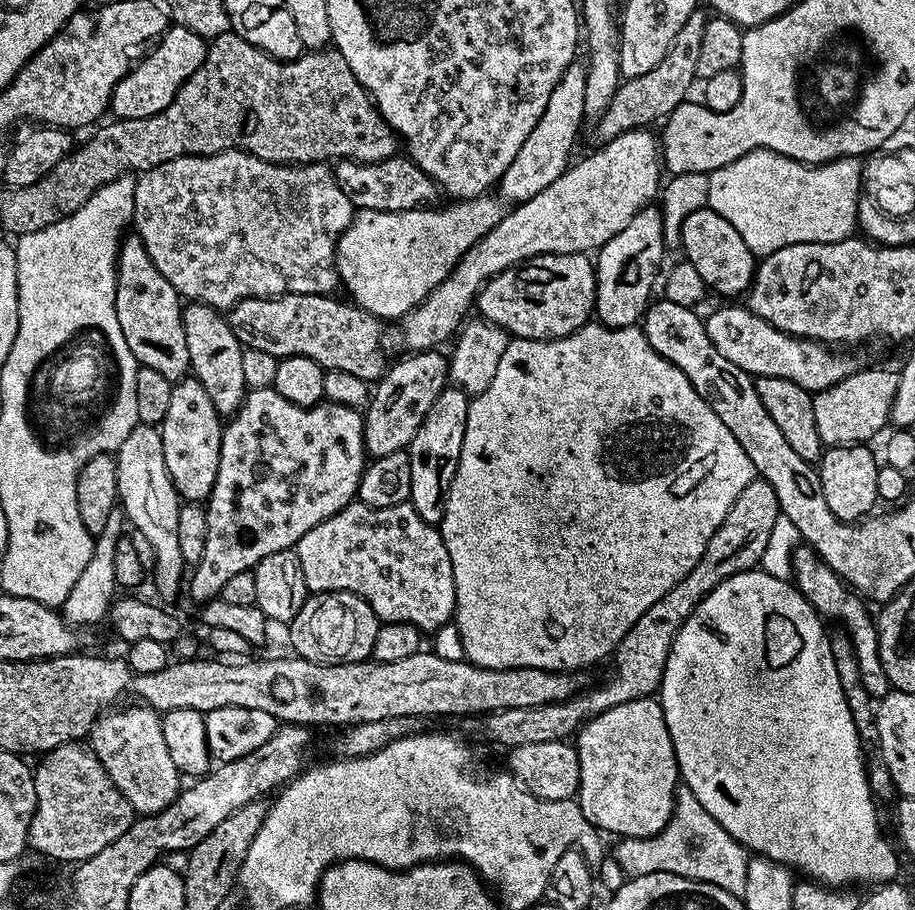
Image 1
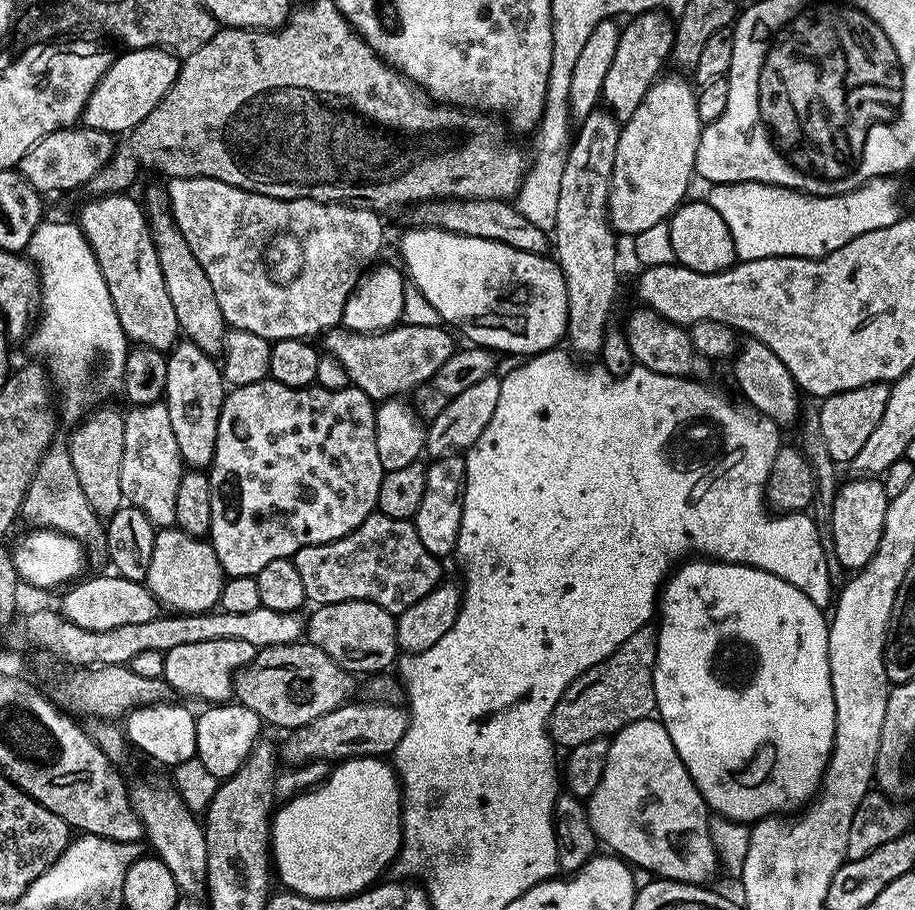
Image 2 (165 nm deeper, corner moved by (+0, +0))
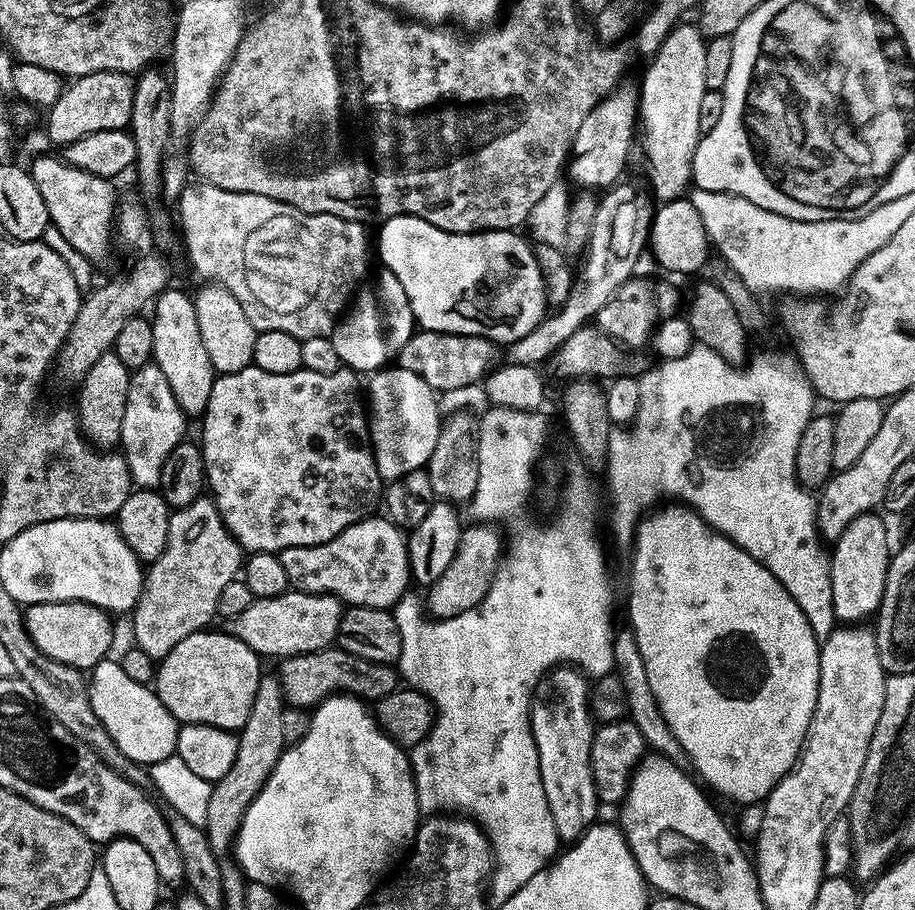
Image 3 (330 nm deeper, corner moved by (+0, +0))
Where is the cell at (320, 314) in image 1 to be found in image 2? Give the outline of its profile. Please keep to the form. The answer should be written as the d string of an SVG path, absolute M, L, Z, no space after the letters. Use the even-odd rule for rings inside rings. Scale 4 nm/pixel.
M401 322L384 332L350 332L337 326L323 333L323 351L342 362L351 387L362 390L373 402L383 402L411 393L431 376L436 376L446 358L450 358L458 348L447 331L451 332L436 322L430 326Z

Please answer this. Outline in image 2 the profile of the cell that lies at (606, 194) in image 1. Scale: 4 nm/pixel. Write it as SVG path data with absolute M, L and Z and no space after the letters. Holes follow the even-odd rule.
M661 75L657 79L646 98L642 98L642 106L634 110L629 120L623 121L618 138L618 154L614 154L614 170L608 195L608 219L612 221L612 227L617 233L625 232L628 238L636 237L640 232L667 221L685 203L689 195L688 187L694 181L702 127L696 105L697 89L691 83L688 85L680 76L668 75Z

